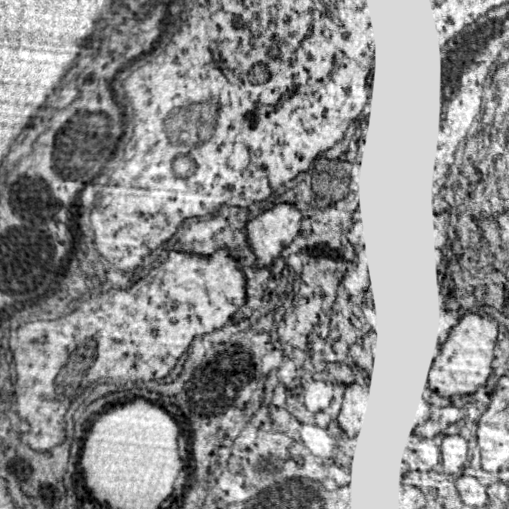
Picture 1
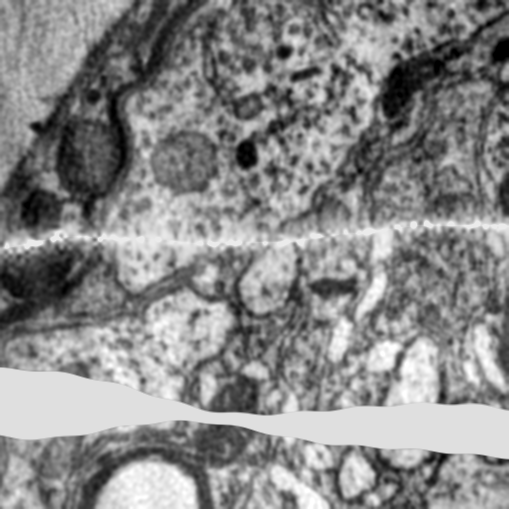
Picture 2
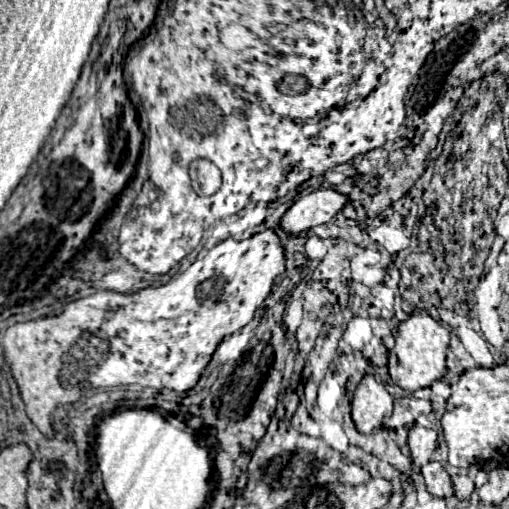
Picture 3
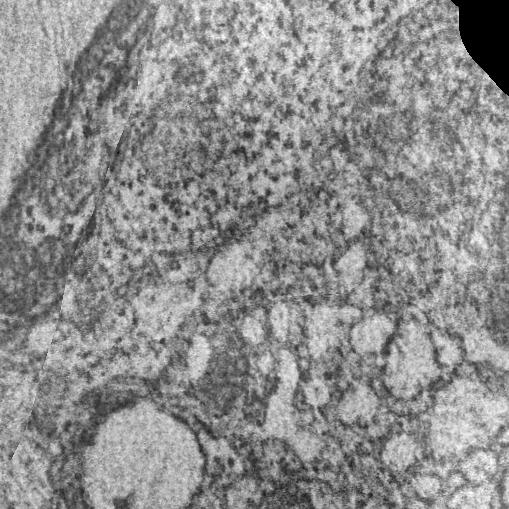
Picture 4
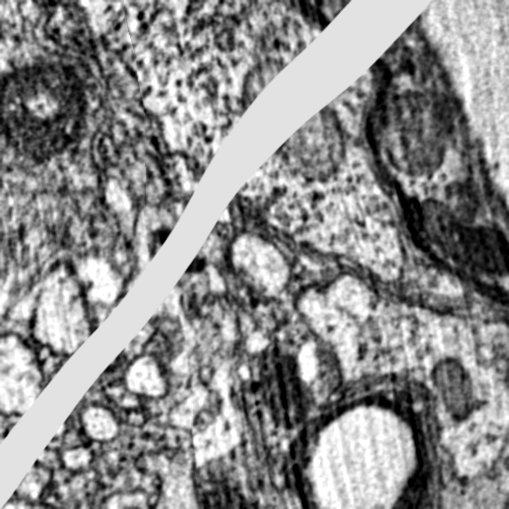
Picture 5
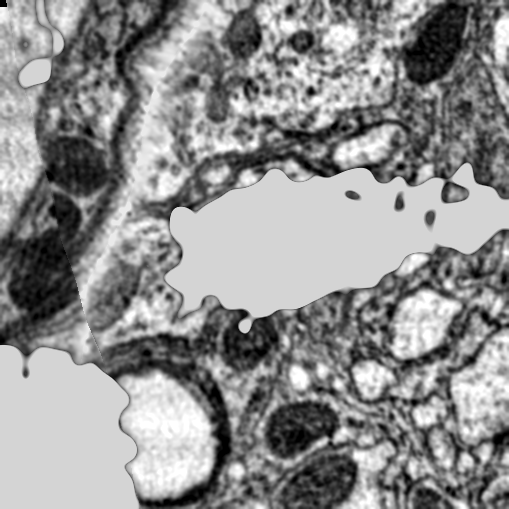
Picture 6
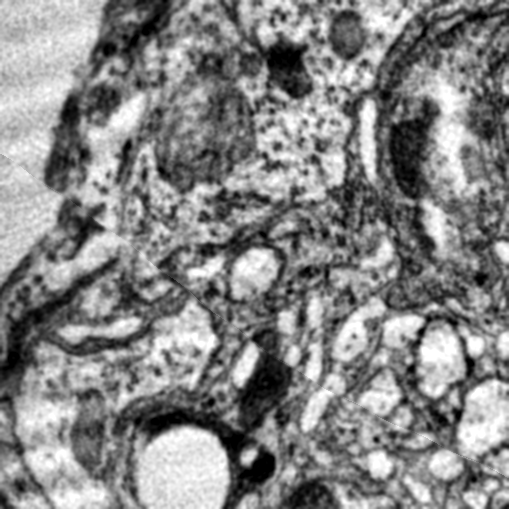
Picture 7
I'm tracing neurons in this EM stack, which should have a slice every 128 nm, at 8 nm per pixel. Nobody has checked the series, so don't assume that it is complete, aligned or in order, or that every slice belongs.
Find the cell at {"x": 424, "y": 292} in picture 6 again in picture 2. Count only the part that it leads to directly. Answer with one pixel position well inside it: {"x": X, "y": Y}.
{"x": 416, "y": 391}

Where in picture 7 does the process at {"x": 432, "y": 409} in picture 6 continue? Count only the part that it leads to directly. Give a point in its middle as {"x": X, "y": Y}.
{"x": 447, "y": 464}

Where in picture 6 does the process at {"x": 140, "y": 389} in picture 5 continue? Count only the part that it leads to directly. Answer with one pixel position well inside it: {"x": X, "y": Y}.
{"x": 371, "y": 375}

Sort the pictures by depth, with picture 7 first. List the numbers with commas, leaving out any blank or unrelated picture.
7, 4, 5, 2, 1, 3, 6

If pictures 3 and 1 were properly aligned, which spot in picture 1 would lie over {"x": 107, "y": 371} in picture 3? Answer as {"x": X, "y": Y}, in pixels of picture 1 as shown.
{"x": 104, "y": 362}

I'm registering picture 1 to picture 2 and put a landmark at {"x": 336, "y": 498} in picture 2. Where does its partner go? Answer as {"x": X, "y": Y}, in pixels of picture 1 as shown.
{"x": 342, "y": 433}

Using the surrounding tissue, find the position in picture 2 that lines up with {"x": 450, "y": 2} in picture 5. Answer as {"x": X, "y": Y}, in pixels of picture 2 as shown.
{"x": 66, "y": 34}

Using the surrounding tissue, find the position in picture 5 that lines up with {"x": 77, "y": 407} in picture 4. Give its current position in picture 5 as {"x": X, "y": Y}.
{"x": 424, "y": 401}

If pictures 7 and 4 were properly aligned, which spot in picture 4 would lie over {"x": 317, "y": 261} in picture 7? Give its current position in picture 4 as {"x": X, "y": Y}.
{"x": 281, "y": 265}

